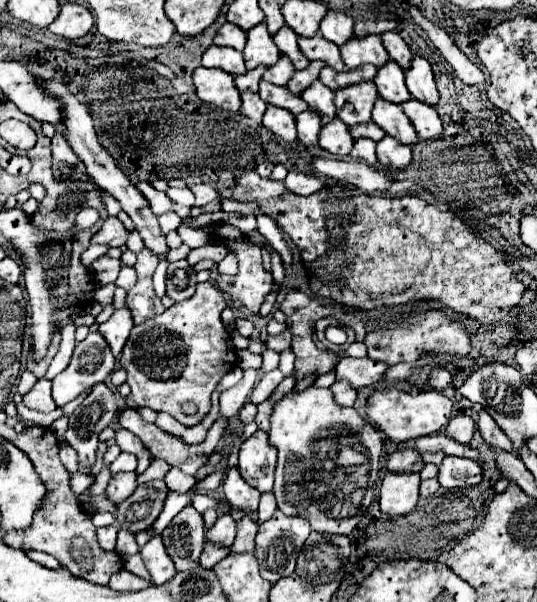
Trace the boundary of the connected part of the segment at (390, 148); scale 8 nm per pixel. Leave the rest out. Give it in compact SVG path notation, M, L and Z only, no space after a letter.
M385 136L381 142L377 142L377 160L385 168L405 168L411 162L411 146Z

